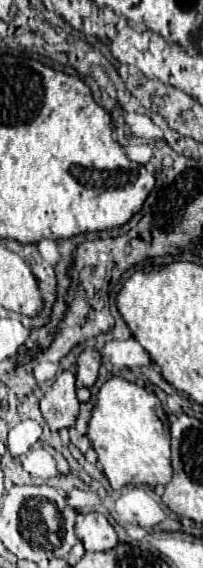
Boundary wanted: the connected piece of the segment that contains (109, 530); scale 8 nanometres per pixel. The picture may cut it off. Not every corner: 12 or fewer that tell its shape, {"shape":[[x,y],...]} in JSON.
{"shape":[[104,514],[76,520],[86,552],[114,548],[118,536]]}

